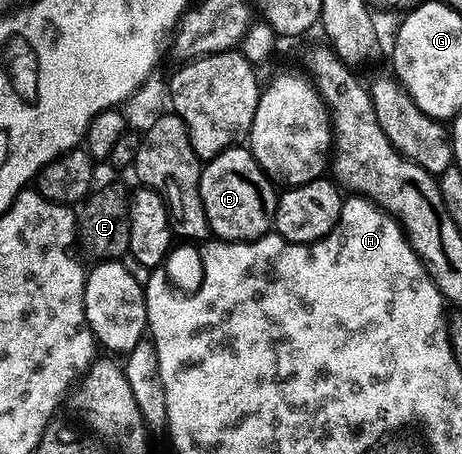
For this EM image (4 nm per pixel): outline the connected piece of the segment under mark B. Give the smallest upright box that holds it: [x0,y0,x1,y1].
[200,146,279,242]

